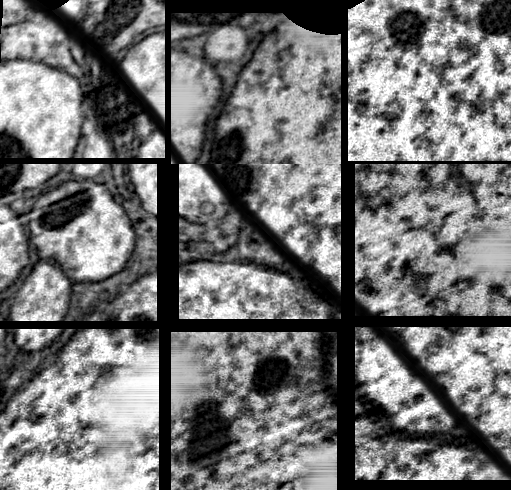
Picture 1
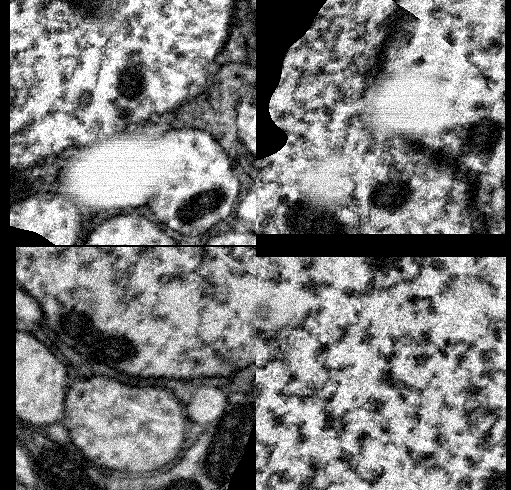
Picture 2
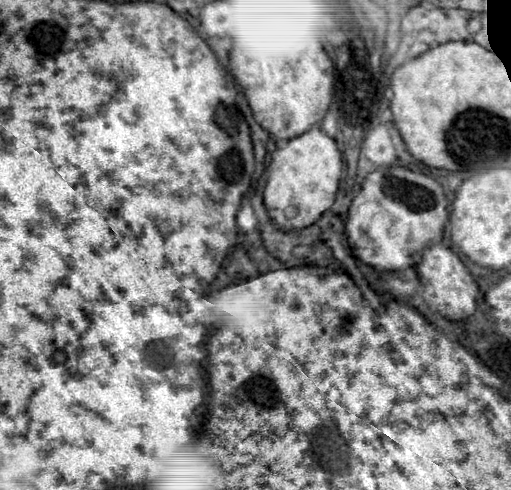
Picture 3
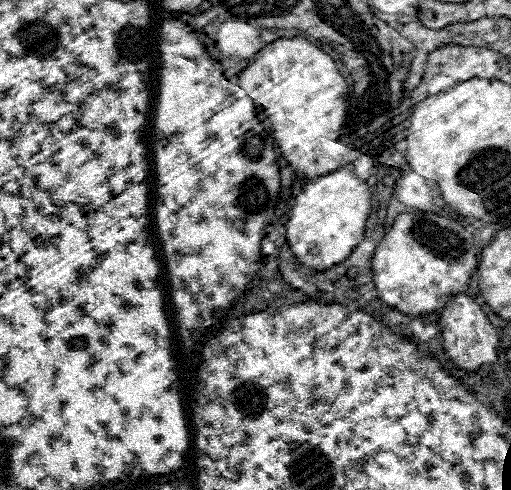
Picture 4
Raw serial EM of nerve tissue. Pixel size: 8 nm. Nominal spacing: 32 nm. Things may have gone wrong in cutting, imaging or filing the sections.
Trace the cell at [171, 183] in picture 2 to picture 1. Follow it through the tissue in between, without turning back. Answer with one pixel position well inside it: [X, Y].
[78, 226]

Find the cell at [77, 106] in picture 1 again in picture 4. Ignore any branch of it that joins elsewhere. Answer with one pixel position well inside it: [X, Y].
[475, 146]

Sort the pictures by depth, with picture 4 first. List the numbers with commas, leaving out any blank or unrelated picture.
4, 3, 1, 2

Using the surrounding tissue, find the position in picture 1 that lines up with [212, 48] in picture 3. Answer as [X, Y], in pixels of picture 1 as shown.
[238, 75]

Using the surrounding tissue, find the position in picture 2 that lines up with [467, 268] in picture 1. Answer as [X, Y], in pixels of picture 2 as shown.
[315, 322]

